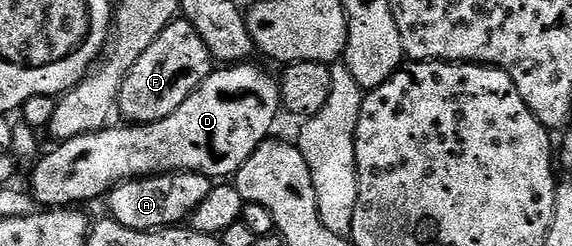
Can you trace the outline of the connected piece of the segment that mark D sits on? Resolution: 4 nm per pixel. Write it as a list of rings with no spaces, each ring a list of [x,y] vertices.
[[[254,62],[237,63],[234,65],[224,66],[222,69],[212,70],[211,76],[203,82],[192,95],[187,98],[185,105],[181,105],[181,109],[177,109],[173,113],[169,113],[169,117],[165,117],[156,123],[145,123],[142,125],[122,125],[123,127],[108,126],[102,131],[94,131],[88,135],[81,137],[73,137],[72,139],[62,140],[51,152],[44,154],[42,158],[34,164],[35,172],[31,175],[31,184],[29,190],[35,196],[36,204],[42,205],[47,209],[67,209],[72,205],[83,205],[79,203],[87,203],[90,199],[106,196],[111,188],[119,186],[121,183],[128,182],[133,179],[141,179],[144,177],[154,177],[164,173],[178,173],[181,171],[190,171],[192,175],[205,175],[212,181],[223,181],[228,177],[234,176],[236,171],[241,169],[241,165],[245,165],[245,161],[249,161],[249,157],[262,145],[268,142],[271,126],[275,123],[275,118],[281,115],[281,104],[279,102],[279,84],[276,76],[270,75],[267,71],[262,71],[259,67],[254,67]]]

